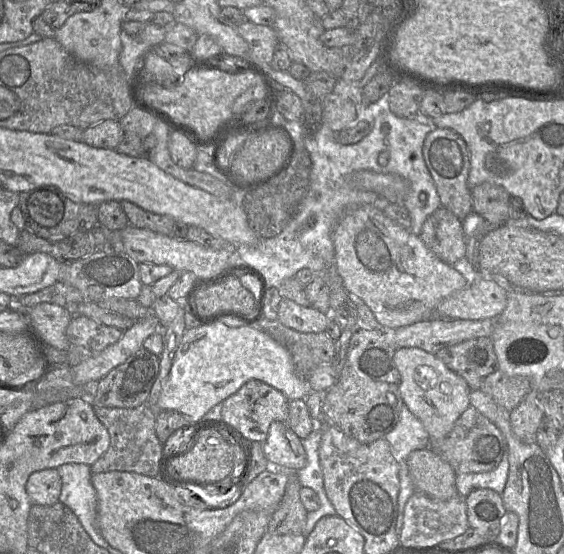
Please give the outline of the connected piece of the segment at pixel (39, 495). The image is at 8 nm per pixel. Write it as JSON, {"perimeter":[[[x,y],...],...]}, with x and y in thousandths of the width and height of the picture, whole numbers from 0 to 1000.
{"perimeter":[[[99,845],[59,852],[46,872],[57,912],[96,912],[105,906],[110,865]]]}

